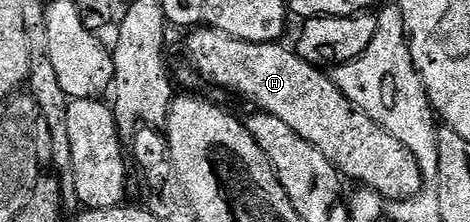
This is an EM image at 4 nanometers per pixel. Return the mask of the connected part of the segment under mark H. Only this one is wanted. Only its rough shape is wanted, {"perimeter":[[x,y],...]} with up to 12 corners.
{"perimeter":[[203,25],[187,59],[344,180],[411,201],[417,157],[282,42]]}

